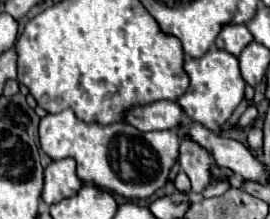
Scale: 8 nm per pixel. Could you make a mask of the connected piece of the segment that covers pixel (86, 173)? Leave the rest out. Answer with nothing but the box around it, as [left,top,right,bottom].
[39,109,179,199]

